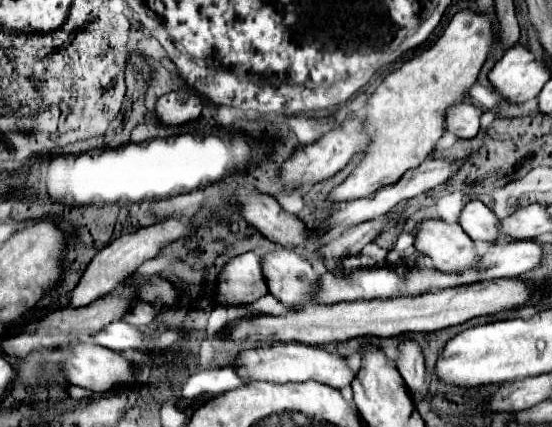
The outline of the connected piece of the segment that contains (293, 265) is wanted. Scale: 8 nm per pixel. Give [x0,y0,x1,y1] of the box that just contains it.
[262,249,318,307]

